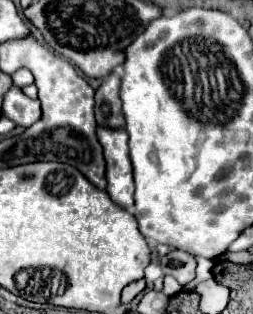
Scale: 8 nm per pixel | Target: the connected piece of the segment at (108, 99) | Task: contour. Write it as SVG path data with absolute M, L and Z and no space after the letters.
M109 73L95 91L95 119L99 125L107 125L115 129L125 125L119 85L121 85L121 77L117 73Z

